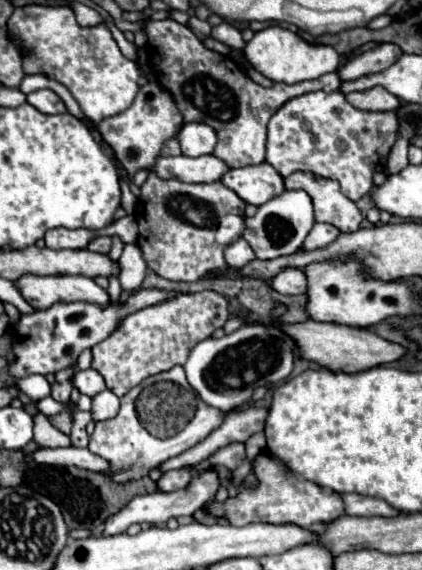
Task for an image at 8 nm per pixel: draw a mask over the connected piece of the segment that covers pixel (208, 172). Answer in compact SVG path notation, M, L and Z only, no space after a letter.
M205 154L205 156L171 156L171 158L157 158L153 170L161 176L161 178L177 178L181 182L189 182L189 184L197 184L197 182L219 182L223 178L223 174L227 174L231 168L217 156L213 154Z

